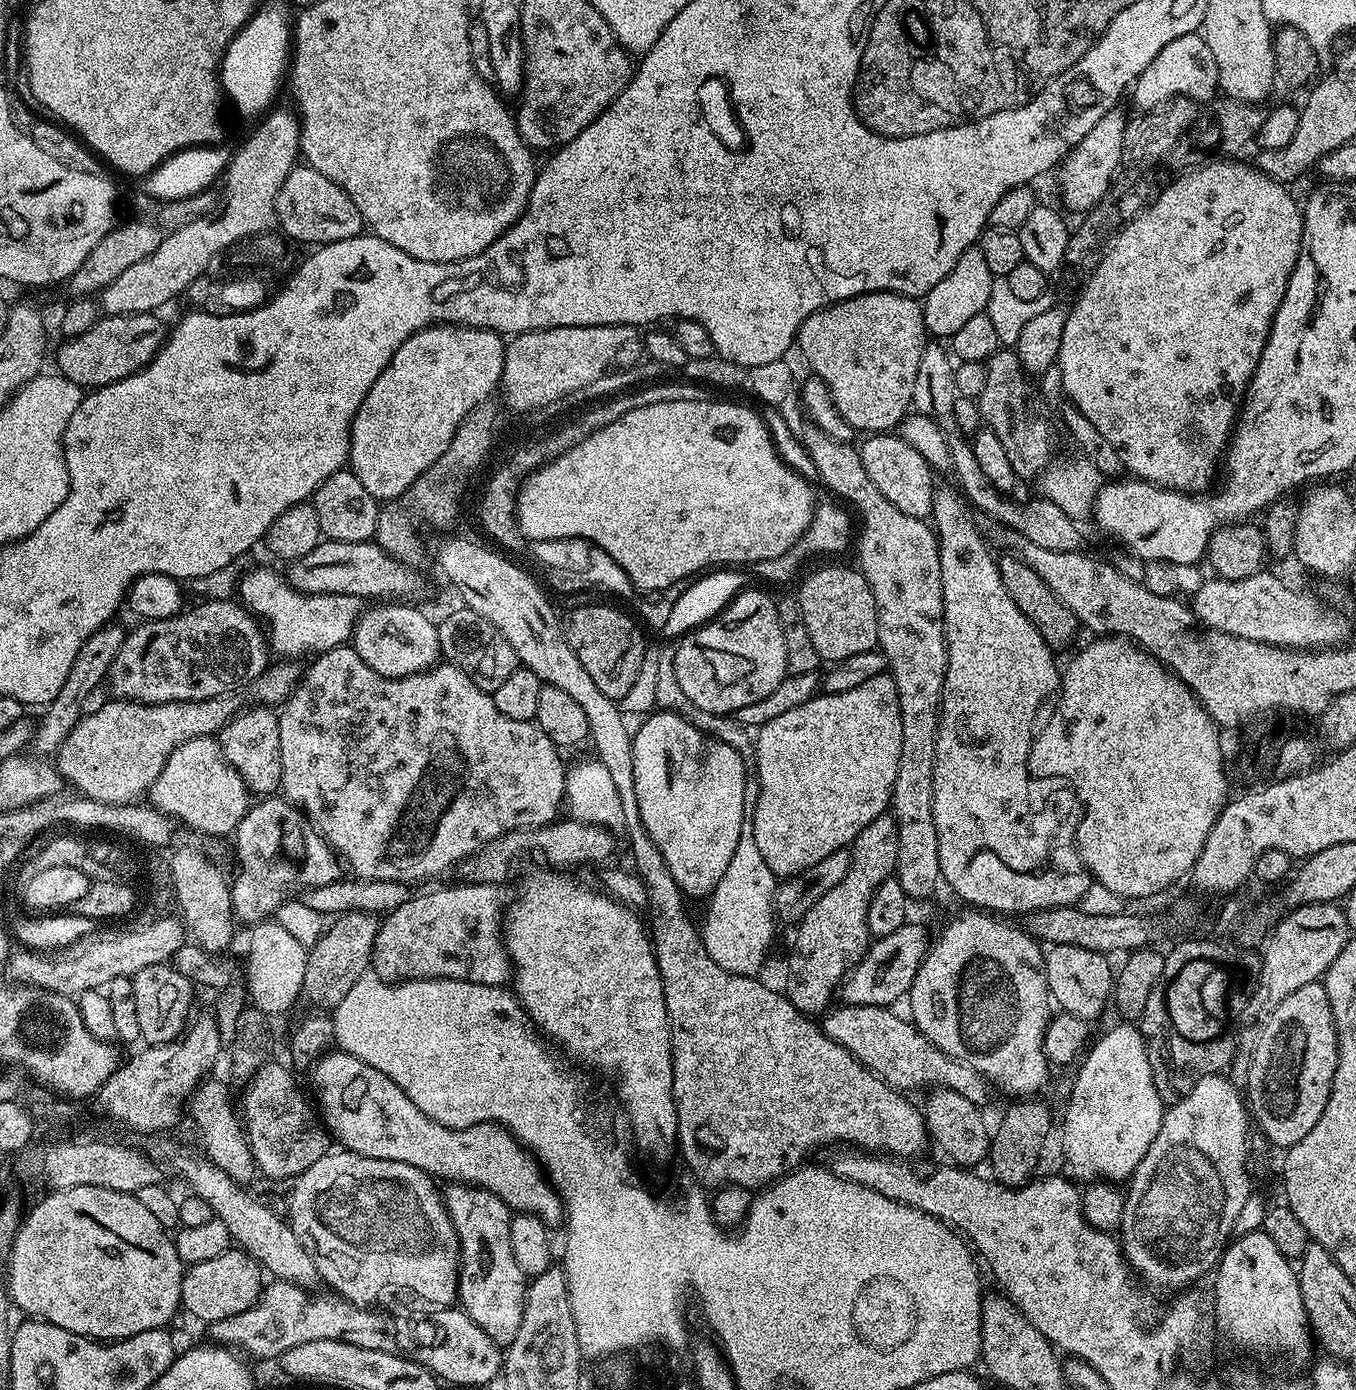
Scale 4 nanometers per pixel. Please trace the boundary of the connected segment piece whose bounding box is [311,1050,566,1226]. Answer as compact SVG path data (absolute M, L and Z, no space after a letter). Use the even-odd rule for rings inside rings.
M333 1050L323 1055L315 1061L312 1070L312 1084L316 1087L314 1100L322 1123L331 1139L343 1151L357 1152L366 1158L406 1162L406 1166L414 1166L440 1182L472 1184L475 1188L485 1188L490 1194L502 1198L502 1202L513 1213L537 1216L543 1224L549 1226L555 1226L559 1220L561 1223L565 1219L566 1209L560 1193L552 1187L540 1161L501 1124L475 1124L469 1128L442 1126L434 1122L434 1118L422 1114L422 1110L418 1110L418 1106L414 1106L414 1102L406 1098L404 1091L390 1082L386 1074L382 1074L382 1070L366 1066L366 1062L354 1058L348 1052Z

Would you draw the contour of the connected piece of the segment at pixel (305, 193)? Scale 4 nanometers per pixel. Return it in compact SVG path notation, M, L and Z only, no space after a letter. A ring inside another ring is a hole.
M297 166L282 182L282 190L278 190L276 199L276 222L279 231L284 231L292 240L300 244L312 244L308 246L319 246L321 244L333 244L342 242L346 238L354 238L365 231L366 225L358 206L332 181L326 178L326 174L318 174L318 170L307 166Z

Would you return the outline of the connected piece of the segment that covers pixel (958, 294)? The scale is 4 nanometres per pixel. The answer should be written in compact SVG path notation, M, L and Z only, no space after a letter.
M978 246L968 248L954 262L954 270L938 282L923 297L922 307L924 309L924 326L927 335L932 338L951 338L958 334L958 329L974 318L974 314L985 311L990 302L991 284L993 280L990 266L986 266L986 258L982 255L982 250Z

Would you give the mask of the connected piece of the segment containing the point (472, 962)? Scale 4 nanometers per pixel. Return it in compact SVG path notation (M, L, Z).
M457 882L453 888L436 888L433 892L424 892L421 896L413 895L394 911L387 913L380 920L380 928L376 931L374 938L374 950L372 951L371 971L380 979L390 984L400 984L404 980L469 980L482 986L504 986L509 983L512 974L512 960L508 951L504 949L504 938L502 935L502 909L505 907L504 888L499 884L471 884Z

